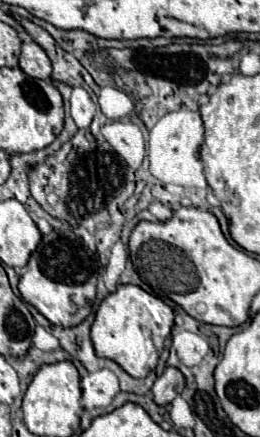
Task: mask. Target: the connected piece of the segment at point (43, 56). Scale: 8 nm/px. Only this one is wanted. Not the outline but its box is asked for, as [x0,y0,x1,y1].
[19,39,51,79]

